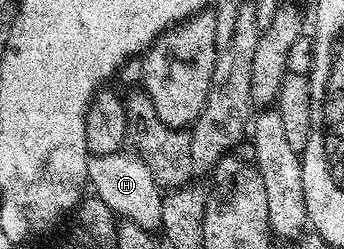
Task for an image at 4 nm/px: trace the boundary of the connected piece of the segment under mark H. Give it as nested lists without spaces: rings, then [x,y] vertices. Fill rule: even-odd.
[[[117,151],[101,157],[89,156],[88,185],[96,188],[93,189],[95,196],[106,202],[112,208],[113,214],[121,215],[148,230],[159,230],[164,220],[162,215],[164,197],[161,186],[156,184],[154,175],[148,170],[146,163],[136,156],[135,152],[124,152]]]

